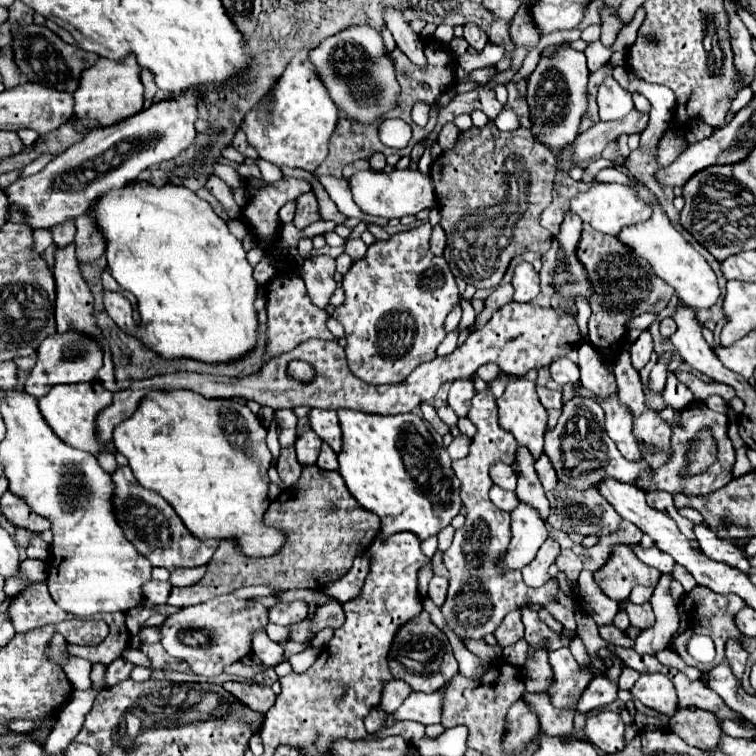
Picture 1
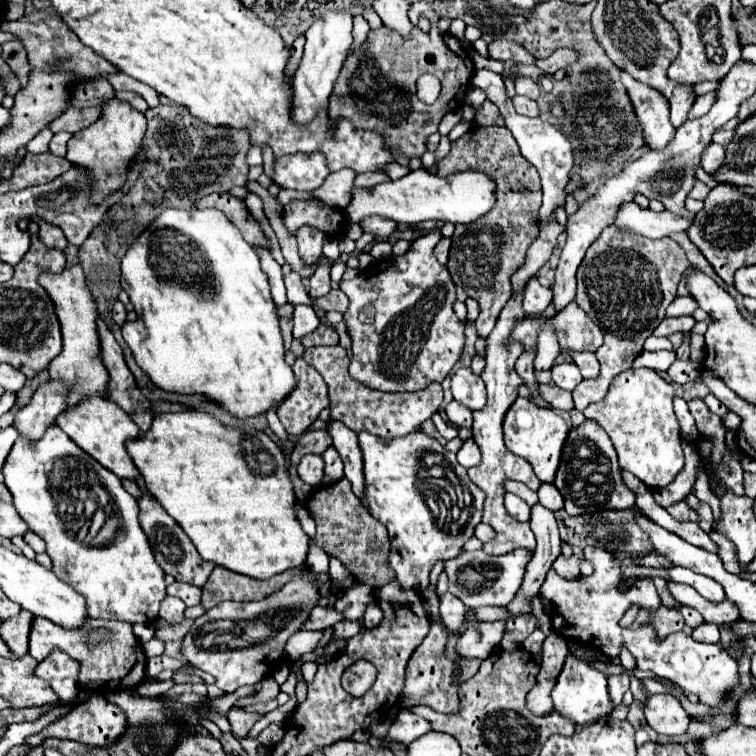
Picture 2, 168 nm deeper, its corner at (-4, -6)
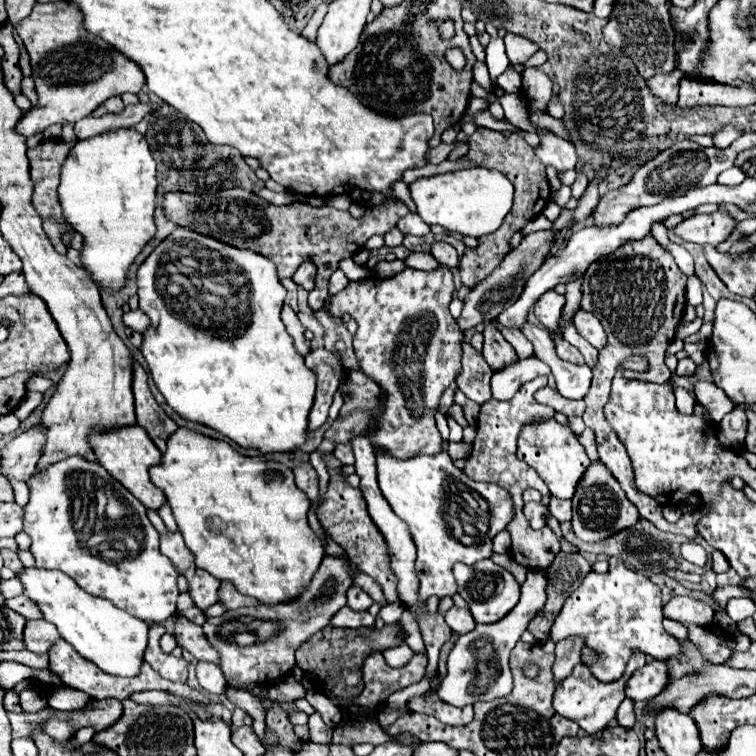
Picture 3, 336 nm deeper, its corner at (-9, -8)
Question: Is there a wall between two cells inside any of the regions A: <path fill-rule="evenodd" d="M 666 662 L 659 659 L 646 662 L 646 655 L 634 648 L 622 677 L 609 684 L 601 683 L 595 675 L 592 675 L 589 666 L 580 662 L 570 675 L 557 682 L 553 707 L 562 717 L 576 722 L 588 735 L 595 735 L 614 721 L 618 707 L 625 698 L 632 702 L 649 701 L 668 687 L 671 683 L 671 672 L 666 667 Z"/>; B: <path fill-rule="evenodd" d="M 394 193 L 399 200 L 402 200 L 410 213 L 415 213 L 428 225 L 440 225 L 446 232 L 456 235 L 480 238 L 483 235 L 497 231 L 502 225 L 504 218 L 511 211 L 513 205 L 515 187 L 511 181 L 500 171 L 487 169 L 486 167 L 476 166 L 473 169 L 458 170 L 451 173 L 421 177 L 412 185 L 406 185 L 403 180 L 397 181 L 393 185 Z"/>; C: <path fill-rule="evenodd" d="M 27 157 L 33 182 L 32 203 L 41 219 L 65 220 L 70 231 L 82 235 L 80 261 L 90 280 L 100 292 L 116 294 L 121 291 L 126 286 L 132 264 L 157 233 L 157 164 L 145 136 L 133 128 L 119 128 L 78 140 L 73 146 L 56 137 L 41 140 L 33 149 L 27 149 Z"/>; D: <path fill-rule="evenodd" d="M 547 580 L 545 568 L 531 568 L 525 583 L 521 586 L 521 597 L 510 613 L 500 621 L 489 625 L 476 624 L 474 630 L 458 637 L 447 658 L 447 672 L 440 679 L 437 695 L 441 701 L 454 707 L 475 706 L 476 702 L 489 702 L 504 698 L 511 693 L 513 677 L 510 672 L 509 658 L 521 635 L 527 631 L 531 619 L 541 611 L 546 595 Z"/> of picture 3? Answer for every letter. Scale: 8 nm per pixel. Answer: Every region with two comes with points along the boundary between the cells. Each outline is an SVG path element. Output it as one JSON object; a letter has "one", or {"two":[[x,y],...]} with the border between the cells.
{"A":{"two":[[647,662],[625,682],[624,693],[626,697]]},"B":{"two":[[409,185],[409,193],[417,213]]},"C":{"two":[[71,146],[61,164],[56,190],[57,201],[63,219]]},"D":"one"}

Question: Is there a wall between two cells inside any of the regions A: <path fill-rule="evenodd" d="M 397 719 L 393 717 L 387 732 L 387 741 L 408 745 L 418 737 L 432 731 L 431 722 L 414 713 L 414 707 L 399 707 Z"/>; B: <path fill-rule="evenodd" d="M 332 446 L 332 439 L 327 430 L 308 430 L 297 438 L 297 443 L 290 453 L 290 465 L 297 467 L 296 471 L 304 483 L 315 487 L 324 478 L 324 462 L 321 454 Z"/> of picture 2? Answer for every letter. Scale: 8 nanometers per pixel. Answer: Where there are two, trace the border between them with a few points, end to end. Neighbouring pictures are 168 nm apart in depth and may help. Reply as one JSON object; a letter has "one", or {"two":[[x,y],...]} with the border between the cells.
{"A":"one","B":{"two":[[320,454],[310,452],[304,455],[299,460],[297,466]]}}

